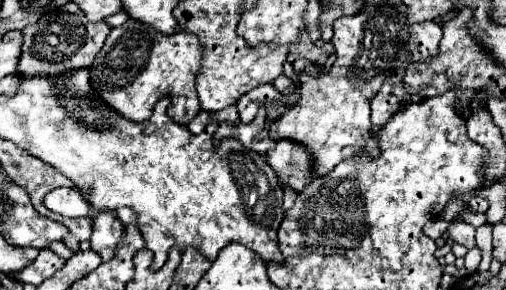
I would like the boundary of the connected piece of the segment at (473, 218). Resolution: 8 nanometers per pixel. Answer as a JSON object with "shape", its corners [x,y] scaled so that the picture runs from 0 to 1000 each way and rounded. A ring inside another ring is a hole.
{"shape":[[[921,707],[921,734],[913,734],[913,748],[905,741],[901,755],[921,762],[921,769],[929,769],[933,783],[949,783],[949,776],[960,769],[960,741],[957,741],[957,734],[933,734],[933,728],[925,721],[925,707]]]}

